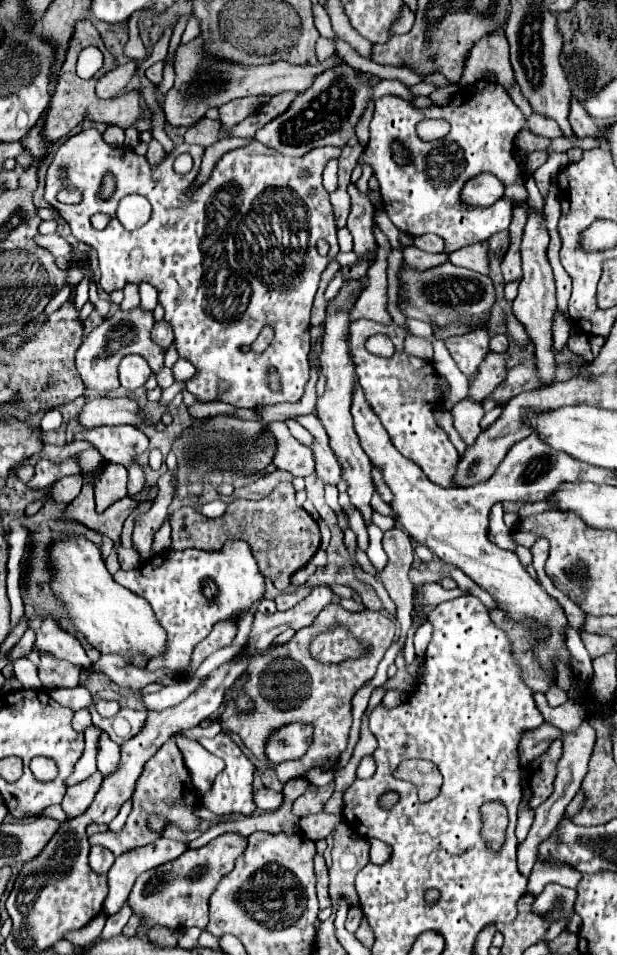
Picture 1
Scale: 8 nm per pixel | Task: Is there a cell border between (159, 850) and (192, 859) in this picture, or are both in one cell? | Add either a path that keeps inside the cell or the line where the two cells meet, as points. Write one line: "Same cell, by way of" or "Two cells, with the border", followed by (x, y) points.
Two cells, with the border (128, 900), (129, 894), (141, 874), (153, 868), (158, 868), (161, 864), (166, 864), (180, 858), (190, 849)

